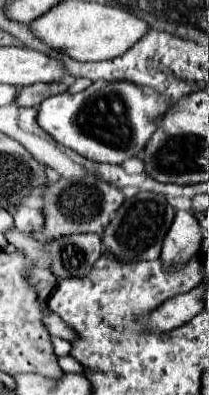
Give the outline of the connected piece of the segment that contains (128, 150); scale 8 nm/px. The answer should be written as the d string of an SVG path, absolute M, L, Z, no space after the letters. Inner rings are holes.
M97 80L79 94L57 94L41 104L37 122L59 144L79 152L87 160L121 164L129 158L141 156L147 140L157 128L157 120L167 112L169 104L153 88L131 82Z

